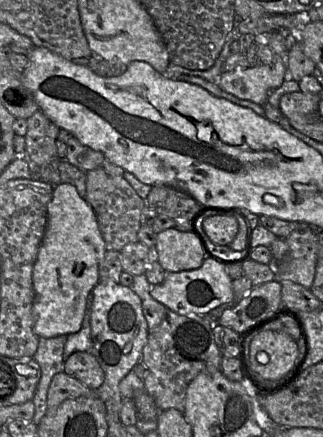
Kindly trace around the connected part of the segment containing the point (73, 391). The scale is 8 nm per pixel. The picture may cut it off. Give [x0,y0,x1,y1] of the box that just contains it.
[47,372,99,413]

